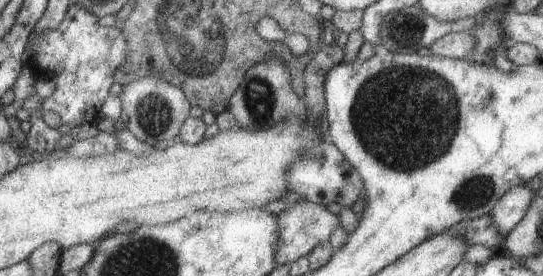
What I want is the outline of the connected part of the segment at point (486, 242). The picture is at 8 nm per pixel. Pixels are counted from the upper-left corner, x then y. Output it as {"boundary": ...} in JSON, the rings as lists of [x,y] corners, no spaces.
{"boundary":[[[487,214],[472,221],[463,221],[454,224],[447,229],[447,232],[459,233],[468,247],[471,245],[482,245],[491,250],[502,246],[506,238],[498,236]]]}

